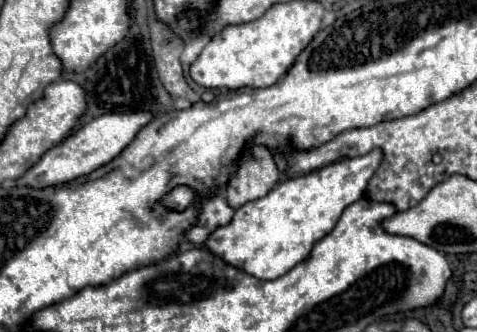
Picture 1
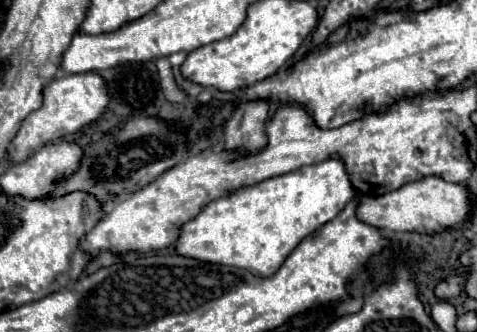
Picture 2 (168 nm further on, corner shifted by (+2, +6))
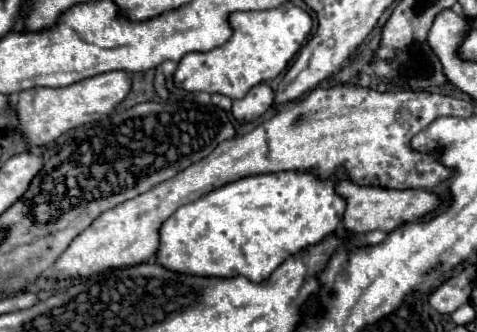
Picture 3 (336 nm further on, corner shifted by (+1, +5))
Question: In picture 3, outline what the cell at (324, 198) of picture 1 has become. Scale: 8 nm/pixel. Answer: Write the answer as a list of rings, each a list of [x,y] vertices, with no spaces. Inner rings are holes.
[[[304,170],[246,176],[222,188],[216,188],[200,200],[180,206],[162,224],[158,262],[162,266],[168,266],[168,270],[180,270],[182,274],[204,274],[220,278],[242,274],[252,282],[262,282],[288,256],[320,242],[326,234],[336,230],[346,210],[346,200],[336,194],[336,184],[338,182],[332,178],[320,178],[314,170]]]

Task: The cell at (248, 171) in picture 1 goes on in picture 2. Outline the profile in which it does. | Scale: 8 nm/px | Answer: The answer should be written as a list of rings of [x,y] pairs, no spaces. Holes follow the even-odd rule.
[[[265,99],[241,101],[225,125],[225,149],[241,153],[255,153],[265,147],[265,121],[269,103]]]

